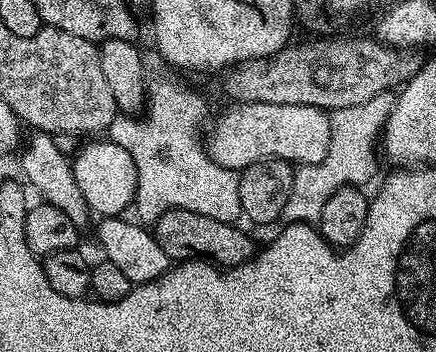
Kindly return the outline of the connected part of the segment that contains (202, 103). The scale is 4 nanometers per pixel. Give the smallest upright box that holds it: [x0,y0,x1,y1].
[106,47,243,225]

